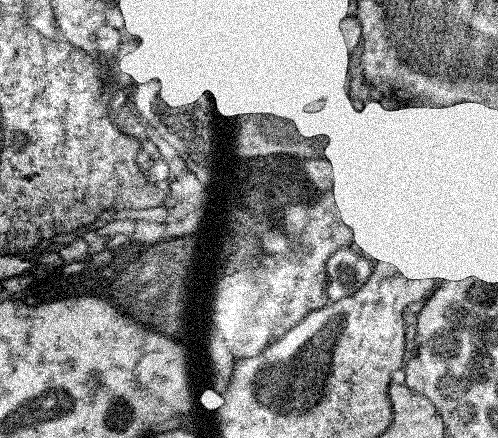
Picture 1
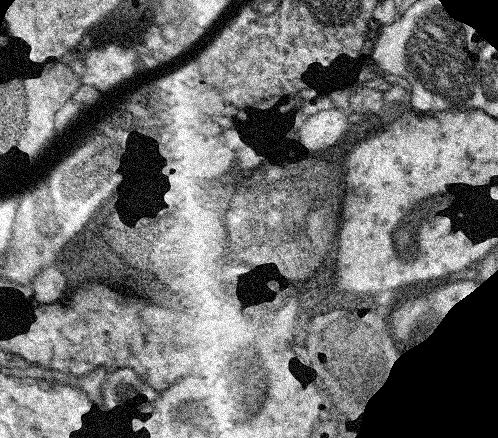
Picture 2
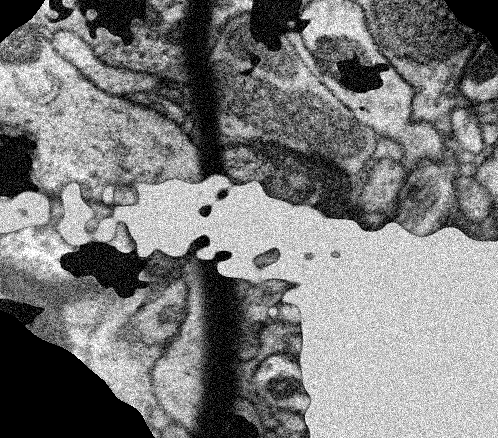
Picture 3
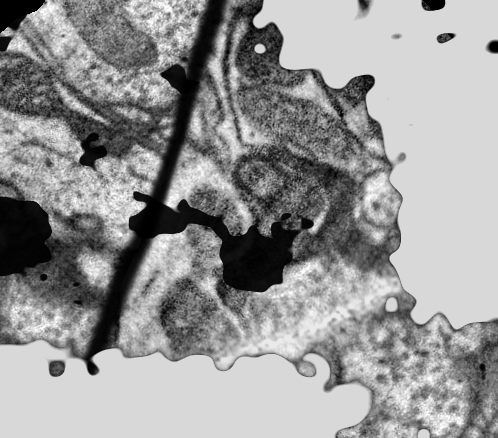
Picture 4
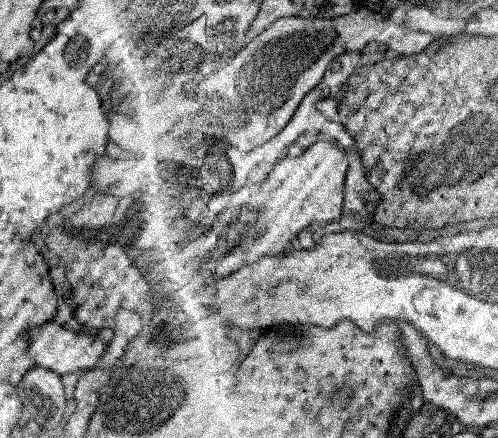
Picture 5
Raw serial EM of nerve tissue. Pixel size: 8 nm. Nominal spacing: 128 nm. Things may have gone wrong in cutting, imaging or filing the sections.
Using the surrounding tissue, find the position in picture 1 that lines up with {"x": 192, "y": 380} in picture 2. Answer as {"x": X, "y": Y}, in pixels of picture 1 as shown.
{"x": 298, "y": 321}

